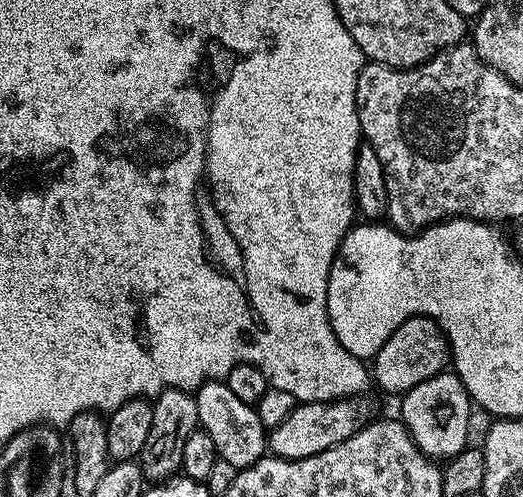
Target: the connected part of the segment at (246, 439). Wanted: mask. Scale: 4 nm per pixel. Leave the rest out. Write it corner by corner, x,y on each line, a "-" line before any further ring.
207,380
202,387
196,389
195,404
198,406
199,427
210,434
214,441
216,455
219,459
229,462
237,468
248,468
264,458
267,453
268,430
262,426
261,419
253,405
239,401
235,393
230,391
227,381

